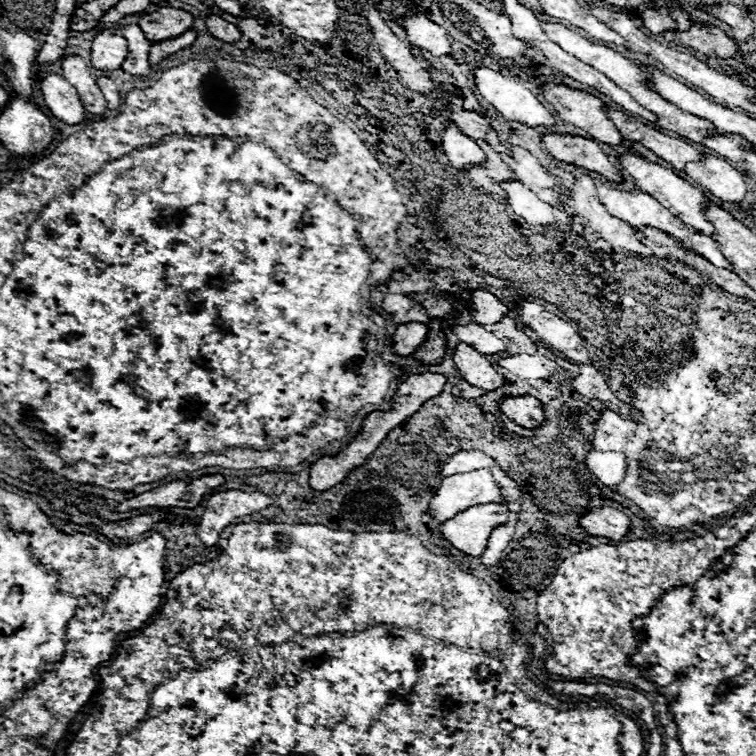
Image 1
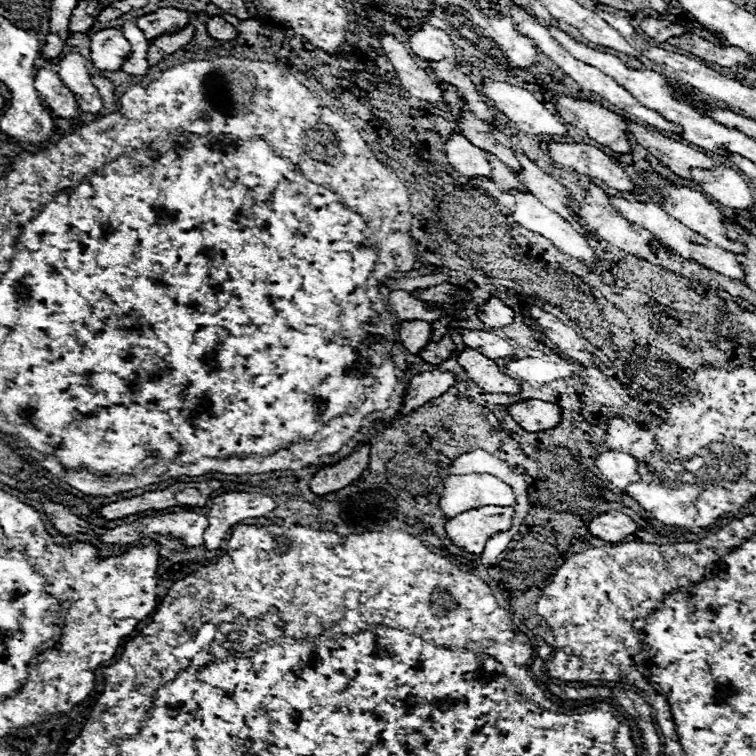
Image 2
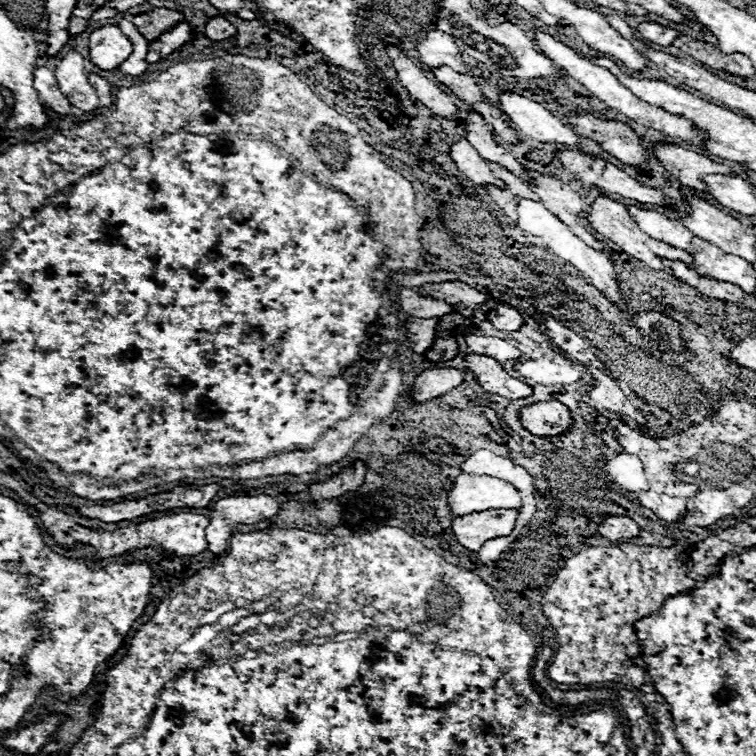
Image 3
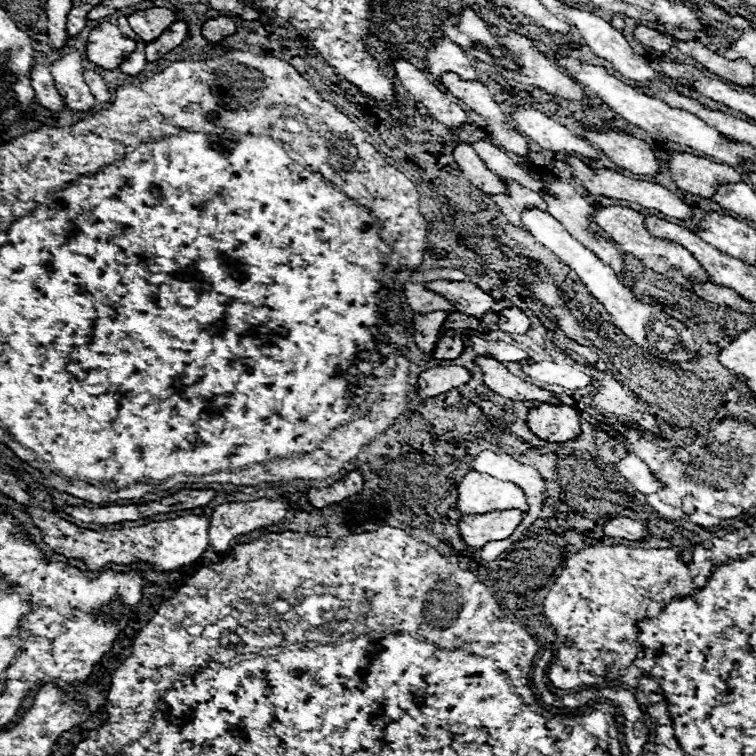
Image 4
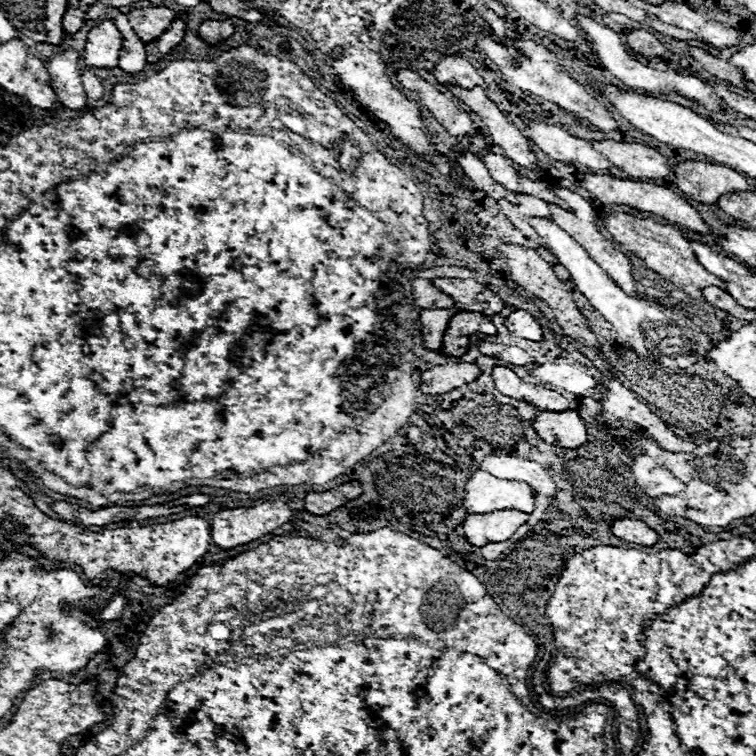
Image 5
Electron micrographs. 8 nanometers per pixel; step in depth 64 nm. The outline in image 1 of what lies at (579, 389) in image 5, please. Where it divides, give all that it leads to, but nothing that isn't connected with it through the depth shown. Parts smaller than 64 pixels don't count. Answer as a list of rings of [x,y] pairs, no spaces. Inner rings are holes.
[[[530,354],[506,356],[506,358],[500,358],[496,364],[506,368],[508,372],[516,374],[522,380],[542,380],[542,378],[548,378],[550,374],[554,374],[556,368],[562,368],[556,362],[552,362],[550,358],[530,356]]]

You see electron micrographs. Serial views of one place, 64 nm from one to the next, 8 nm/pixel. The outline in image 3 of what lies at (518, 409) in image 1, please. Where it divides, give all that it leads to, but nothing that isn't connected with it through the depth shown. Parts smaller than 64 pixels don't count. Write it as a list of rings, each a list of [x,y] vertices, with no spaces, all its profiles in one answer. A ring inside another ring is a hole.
[[[556,400],[528,404],[520,410],[518,418],[522,426],[536,436],[562,434],[570,428],[570,422],[572,422],[568,408]]]

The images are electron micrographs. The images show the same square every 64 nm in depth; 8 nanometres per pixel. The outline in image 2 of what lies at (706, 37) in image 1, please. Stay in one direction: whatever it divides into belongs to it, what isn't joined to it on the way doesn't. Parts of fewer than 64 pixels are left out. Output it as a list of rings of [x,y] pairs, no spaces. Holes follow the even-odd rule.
[[[686,32],[682,36],[672,36],[668,44],[674,44],[678,48],[684,48],[692,52],[694,56],[700,56],[702,60],[716,62],[720,66],[734,66],[734,64],[746,64],[748,54],[742,48],[736,46],[722,46],[720,42],[710,42],[694,32]]]

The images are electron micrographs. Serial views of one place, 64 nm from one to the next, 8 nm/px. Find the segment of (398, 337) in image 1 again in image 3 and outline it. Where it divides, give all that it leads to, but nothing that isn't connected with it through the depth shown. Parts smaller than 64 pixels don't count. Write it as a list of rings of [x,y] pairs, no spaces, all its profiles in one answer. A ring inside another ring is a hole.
[[[408,318],[406,320],[406,336],[416,354],[424,354],[432,346],[432,340],[436,334],[436,324],[438,324],[438,320],[432,320],[432,318],[428,318],[428,320]]]

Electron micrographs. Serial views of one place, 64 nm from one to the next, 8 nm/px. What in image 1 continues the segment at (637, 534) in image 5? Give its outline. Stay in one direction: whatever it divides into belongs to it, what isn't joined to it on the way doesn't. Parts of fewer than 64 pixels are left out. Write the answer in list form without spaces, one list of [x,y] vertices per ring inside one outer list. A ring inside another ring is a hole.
[[[610,506],[590,508],[584,516],[580,516],[578,524],[590,536],[606,536],[616,542],[620,542],[630,530],[628,516],[624,516],[620,510],[614,510]]]

